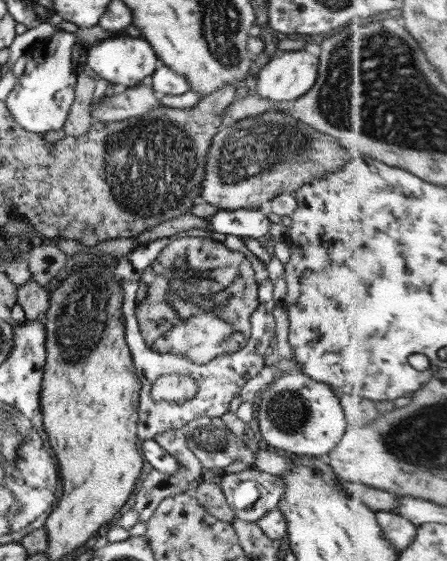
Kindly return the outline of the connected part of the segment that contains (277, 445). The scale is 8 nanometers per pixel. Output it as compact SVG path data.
M300 371L281 372L259 395L258 428L268 448L276 452L324 458L347 429L337 391Z

